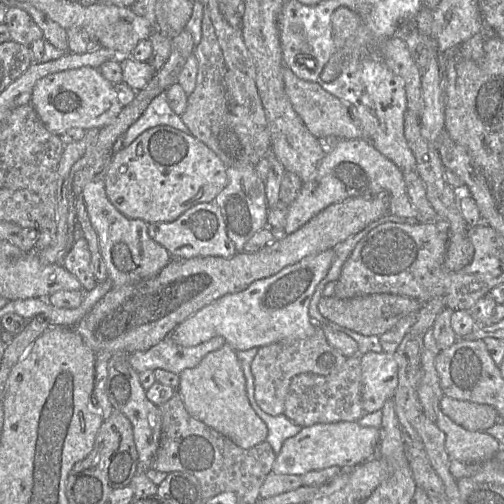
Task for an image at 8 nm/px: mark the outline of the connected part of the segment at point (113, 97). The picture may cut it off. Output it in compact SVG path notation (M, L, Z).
M80 67L50 74L40 79L32 92L30 103L46 128L61 135L71 128L100 129L112 122L123 109L114 84L98 68Z

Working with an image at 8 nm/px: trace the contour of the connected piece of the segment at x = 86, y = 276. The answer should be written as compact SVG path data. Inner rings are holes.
M80 237L74 242L61 263L79 280L83 291L91 291L98 283L92 269L89 246L84 237Z

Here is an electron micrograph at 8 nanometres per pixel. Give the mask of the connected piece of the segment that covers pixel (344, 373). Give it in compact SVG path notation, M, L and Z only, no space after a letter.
M360 355L347 358L344 368L333 376L312 373L296 375L291 380L285 400L284 415L301 427L317 423L358 421L364 414L361 400Z

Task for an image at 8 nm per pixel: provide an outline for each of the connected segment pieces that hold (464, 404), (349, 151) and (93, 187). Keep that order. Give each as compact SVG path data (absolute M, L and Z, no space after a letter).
M443 396L440 409L454 423L469 431L486 431L499 421L497 411L489 405Z
M362 138L338 139L327 150L315 174L305 181L296 199L289 205L286 224L278 234L291 234L327 206L352 197L373 197L386 194L389 213L416 220L418 212L406 191L403 173L395 163Z
M104 180L87 183L81 193L91 224L97 232L100 251L108 278L114 286L139 283L156 276L172 259L166 248L154 241L148 233L148 224L141 219L130 219L108 199Z

